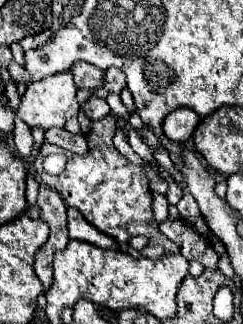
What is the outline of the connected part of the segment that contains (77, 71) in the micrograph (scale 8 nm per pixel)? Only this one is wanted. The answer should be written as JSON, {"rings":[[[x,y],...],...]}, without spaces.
{"rings":[[[74,64],[72,74],[76,80],[76,86],[82,90],[96,90],[104,86],[104,70],[92,66],[92,64]]]}

